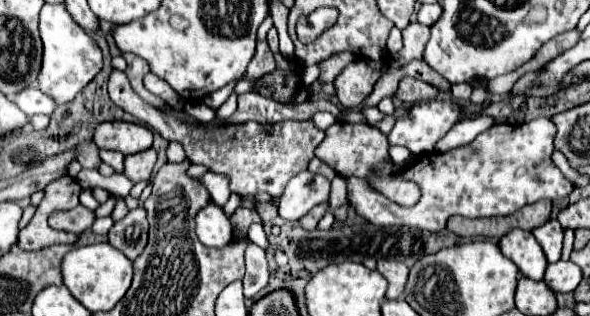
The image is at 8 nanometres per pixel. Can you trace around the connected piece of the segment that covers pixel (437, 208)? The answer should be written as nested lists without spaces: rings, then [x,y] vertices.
[[[536,118],[522,126],[492,126],[468,146],[444,154],[422,154],[404,170],[404,178],[416,182],[422,190],[422,198],[412,208],[404,208],[374,192],[360,178],[348,178],[350,204],[374,226],[410,226],[440,232],[454,214],[466,218],[506,216],[544,198],[564,198],[572,192],[574,184],[552,164],[555,135],[556,126],[548,118]]]

